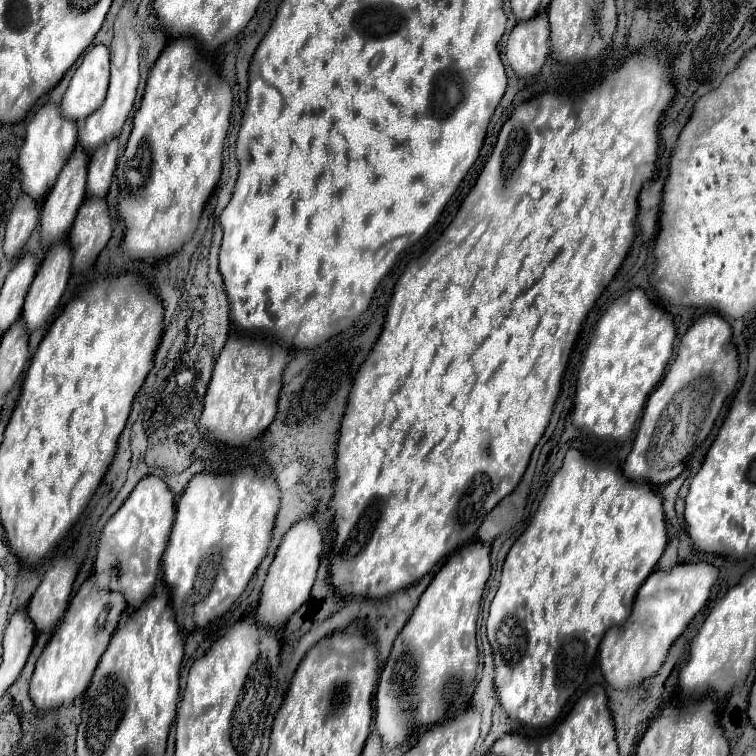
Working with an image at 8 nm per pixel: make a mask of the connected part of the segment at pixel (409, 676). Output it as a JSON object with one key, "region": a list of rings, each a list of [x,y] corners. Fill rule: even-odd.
{"region":[[[469,542],[449,556],[419,598],[413,616],[397,636],[375,694],[375,730],[387,746],[399,746],[411,738],[415,732],[413,728],[427,728],[445,718],[447,704],[443,690],[451,678],[463,684],[475,678],[475,626],[481,610],[485,582],[491,574],[489,550],[489,544]],[[407,662],[411,662],[411,666],[407,666]]]}

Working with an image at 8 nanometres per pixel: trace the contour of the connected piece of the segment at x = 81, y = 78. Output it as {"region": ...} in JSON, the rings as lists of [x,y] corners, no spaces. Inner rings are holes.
{"region":[[[93,46],[81,66],[75,70],[69,88],[61,102],[61,112],[69,120],[83,122],[91,112],[95,112],[107,92],[109,84],[109,50],[107,46]]]}

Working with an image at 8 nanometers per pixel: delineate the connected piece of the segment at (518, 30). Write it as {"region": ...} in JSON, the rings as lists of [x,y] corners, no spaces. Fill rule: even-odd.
{"region":[[[545,14],[517,24],[509,34],[505,56],[517,76],[533,76],[541,70],[551,52],[549,24]]]}

